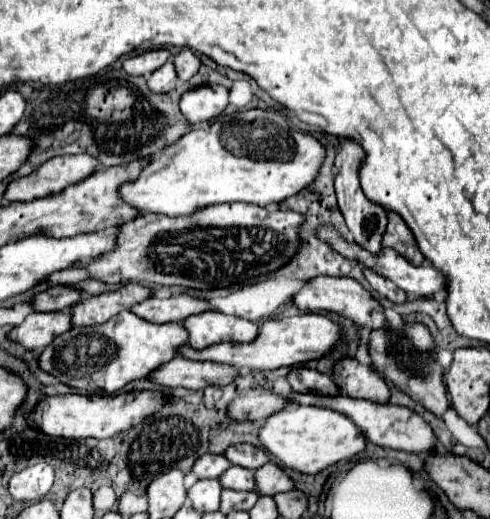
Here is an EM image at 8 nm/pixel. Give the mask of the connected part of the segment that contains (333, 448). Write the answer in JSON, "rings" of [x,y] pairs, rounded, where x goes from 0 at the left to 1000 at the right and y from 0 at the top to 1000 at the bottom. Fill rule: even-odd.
{"rings":[[[586,784],[573,796],[553,800],[529,834],[533,857],[586,904],[614,911],[651,911],[671,896],[684,896],[700,884],[716,884],[745,869],[749,846],[737,827],[700,796],[688,796],[667,784]]]}

